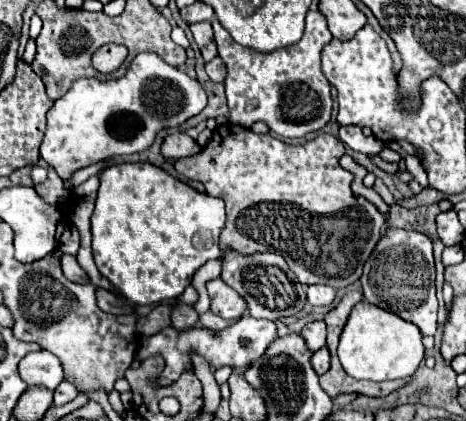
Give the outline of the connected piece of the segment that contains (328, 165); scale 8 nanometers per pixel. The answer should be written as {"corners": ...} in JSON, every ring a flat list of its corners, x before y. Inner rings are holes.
{"corners":[[222,124,214,130,212,140,196,156,174,162,176,170,190,180,204,184,208,196,220,196,226,202,226,228,220,234,220,250,248,254,280,254,302,284,326,284,344,288,356,282,362,266,380,240,384,216,362,196,354,196,350,184,354,174,344,170,338,160,344,156,344,144,332,134,318,134,306,146,288,146,270,134,254,134,236,124]]}

